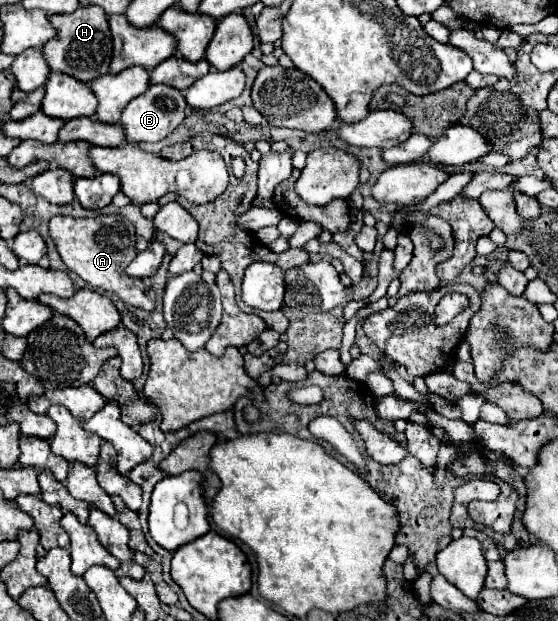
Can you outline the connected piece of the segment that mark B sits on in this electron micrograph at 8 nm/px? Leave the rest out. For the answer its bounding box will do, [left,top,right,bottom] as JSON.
[120,84,186,144]

